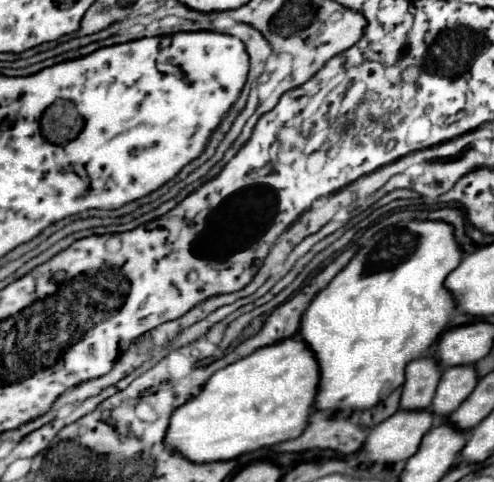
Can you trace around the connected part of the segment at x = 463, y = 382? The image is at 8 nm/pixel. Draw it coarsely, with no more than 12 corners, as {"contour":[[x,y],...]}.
{"contour":[[448,366],[430,412],[448,418],[478,384],[474,366]]}

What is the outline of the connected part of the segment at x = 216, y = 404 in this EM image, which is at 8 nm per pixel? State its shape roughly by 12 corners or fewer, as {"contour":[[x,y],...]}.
{"contour":[[286,338],[214,372],[166,446],[216,462],[298,438],[318,360]]}

